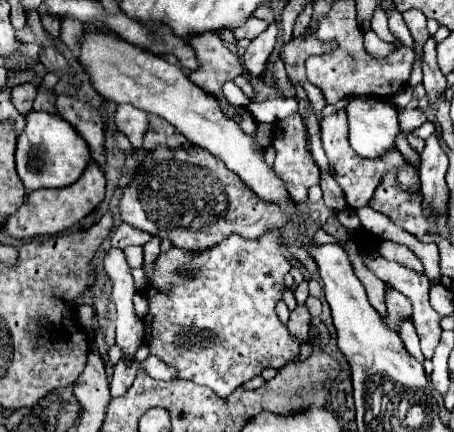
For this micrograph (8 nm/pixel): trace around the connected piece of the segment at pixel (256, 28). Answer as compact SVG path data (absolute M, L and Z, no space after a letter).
M251 16L243 26L233 28L233 36L235 36L235 38L249 38L249 40L251 40L251 38L255 38L257 34L261 34L265 28L267 28L267 22Z

